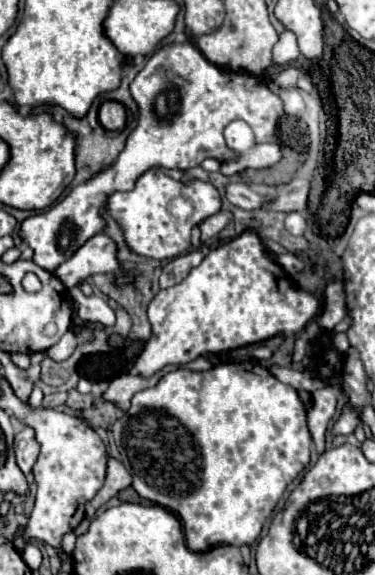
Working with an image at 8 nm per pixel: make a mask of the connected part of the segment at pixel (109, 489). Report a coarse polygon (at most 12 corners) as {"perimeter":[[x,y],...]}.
{"perimeter":[[109,458],[103,488],[85,506],[93,518],[119,490],[131,486],[127,468]]}

